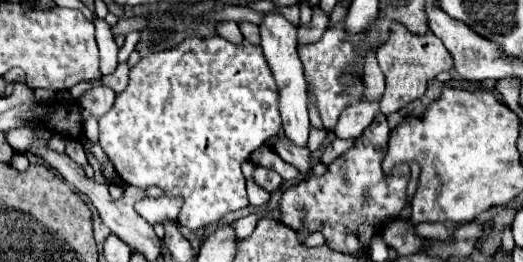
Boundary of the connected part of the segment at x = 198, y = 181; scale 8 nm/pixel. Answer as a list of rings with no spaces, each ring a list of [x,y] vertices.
[[[189,36],[175,48],[143,56],[131,68],[127,88],[117,94],[115,104],[99,122],[99,142],[129,186],[141,190],[157,186],[165,196],[181,198],[183,206],[177,222],[189,230],[199,230],[217,224],[229,212],[249,206],[241,164],[279,130],[279,88],[261,46],[247,40],[231,44],[223,36]]]

